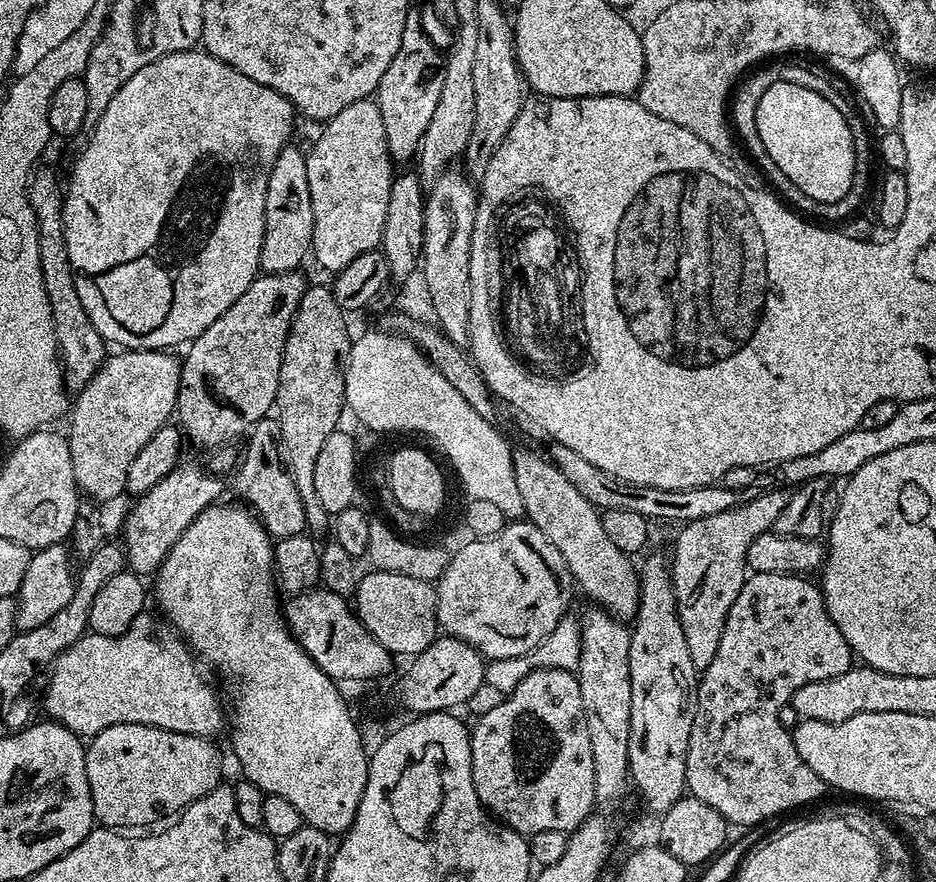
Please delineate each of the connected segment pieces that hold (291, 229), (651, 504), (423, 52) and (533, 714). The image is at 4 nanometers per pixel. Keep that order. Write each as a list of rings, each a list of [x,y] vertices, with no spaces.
[[[285,146],[274,158],[266,190],[266,226],[260,255],[261,273],[295,272],[309,255],[314,230],[314,206],[310,202],[310,178],[306,178],[307,155]]]
[[[553,443],[550,447],[548,454],[552,464],[562,470],[564,477],[573,484],[574,490],[578,490],[578,494],[582,494],[582,498],[586,498],[586,502],[593,504],[597,510],[635,510],[649,522],[669,520],[675,526],[683,526],[689,520],[710,518],[710,514],[722,514],[739,504],[750,502],[762,491],[761,485],[748,484],[735,492],[732,488],[723,488],[725,485],[720,482],[686,490],[658,490],[658,486],[638,486],[634,482],[614,478],[614,474],[606,474],[606,470],[594,466],[594,462],[582,458],[578,450],[570,450],[570,446]]]
[[[416,14],[406,18],[406,30],[402,30],[402,46],[398,46],[398,54],[394,54],[394,62],[386,66],[386,74],[382,74],[382,82],[374,93],[376,105],[382,114],[382,126],[386,126],[386,146],[393,161],[408,160],[420,151],[420,143],[426,134],[426,126],[430,126],[430,118],[434,118],[434,110],[438,106],[438,97],[442,95],[442,74],[445,57],[440,56],[438,49],[432,45],[428,32]]]
[[[533,668],[513,692],[497,700],[500,701],[470,728],[472,777],[481,804],[495,819],[525,838],[546,830],[571,834],[597,807],[590,730],[586,730],[577,673],[557,668]]]

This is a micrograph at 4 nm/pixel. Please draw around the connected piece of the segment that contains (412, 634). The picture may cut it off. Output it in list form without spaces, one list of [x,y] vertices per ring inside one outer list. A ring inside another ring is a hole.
[[[365,571],[356,588],[354,611],[368,633],[397,657],[411,658],[422,654],[422,650],[438,639],[436,590],[429,581],[406,578],[406,574]]]

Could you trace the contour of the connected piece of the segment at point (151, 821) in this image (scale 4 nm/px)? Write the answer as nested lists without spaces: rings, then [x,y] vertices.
[[[141,724],[110,726],[91,737],[87,741],[84,757],[95,823],[102,828],[124,832],[125,830],[152,830],[163,825],[169,818],[179,817],[185,808],[198,802],[198,798],[210,794],[210,790],[214,790],[222,782],[220,752],[212,743],[211,739],[202,736],[178,734]]]

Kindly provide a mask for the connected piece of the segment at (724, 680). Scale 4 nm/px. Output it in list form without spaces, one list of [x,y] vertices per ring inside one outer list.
[[[752,572],[738,590],[734,606],[730,606],[714,662],[698,676],[694,726],[690,726],[690,746],[686,750],[686,788],[706,806],[714,806],[732,826],[760,824],[787,808],[812,804],[826,792],[824,779],[802,762],[791,731],[780,725],[780,707],[791,701],[798,686],[834,678],[854,664],[846,638],[826,610],[824,595],[808,580],[800,574]]]

